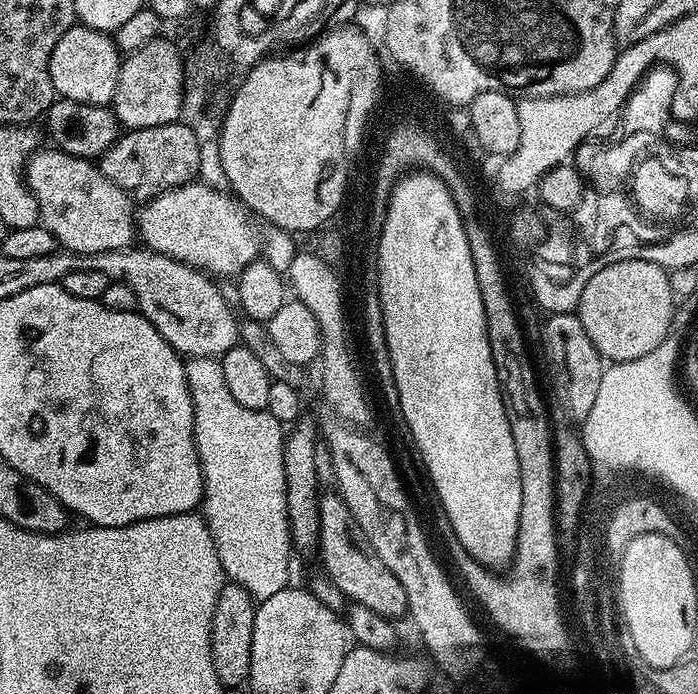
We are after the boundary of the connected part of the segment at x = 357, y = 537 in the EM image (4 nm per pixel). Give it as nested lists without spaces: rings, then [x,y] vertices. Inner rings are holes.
[[[338,494],[321,495],[320,498],[320,543],[318,553],[323,571],[327,572],[330,578],[342,594],[348,597],[352,604],[370,606],[378,614],[389,618],[404,616],[408,611],[406,602],[406,590],[402,590],[402,582],[390,574],[386,562],[374,554],[374,546],[362,534],[358,522],[354,522],[354,514],[346,506],[346,502]]]

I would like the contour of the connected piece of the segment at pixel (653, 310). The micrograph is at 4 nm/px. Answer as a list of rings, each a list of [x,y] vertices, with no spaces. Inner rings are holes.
[[[623,260],[608,264],[582,290],[578,315],[590,342],[605,361],[621,364],[642,358],[669,339],[672,328],[669,273],[649,260]]]

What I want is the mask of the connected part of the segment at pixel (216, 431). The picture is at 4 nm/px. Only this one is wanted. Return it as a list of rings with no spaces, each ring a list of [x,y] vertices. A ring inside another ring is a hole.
[[[194,356],[184,360],[186,382],[190,386],[190,398],[194,402],[194,442],[204,475],[202,515],[208,524],[210,538],[218,550],[218,562],[222,562],[225,577],[231,583],[242,586],[259,602],[289,587],[288,567],[294,556],[293,545],[286,548],[264,548],[264,492],[276,484],[276,425],[275,418],[266,410],[250,410],[242,406],[230,394],[222,366],[215,356]]]

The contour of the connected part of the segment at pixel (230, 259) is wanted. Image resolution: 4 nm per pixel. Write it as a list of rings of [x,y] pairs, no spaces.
[[[193,182],[166,190],[139,209],[138,240],[151,252],[166,254],[205,274],[236,278],[251,260],[257,259],[262,248],[258,228],[256,232],[248,219],[244,205],[227,191]]]

